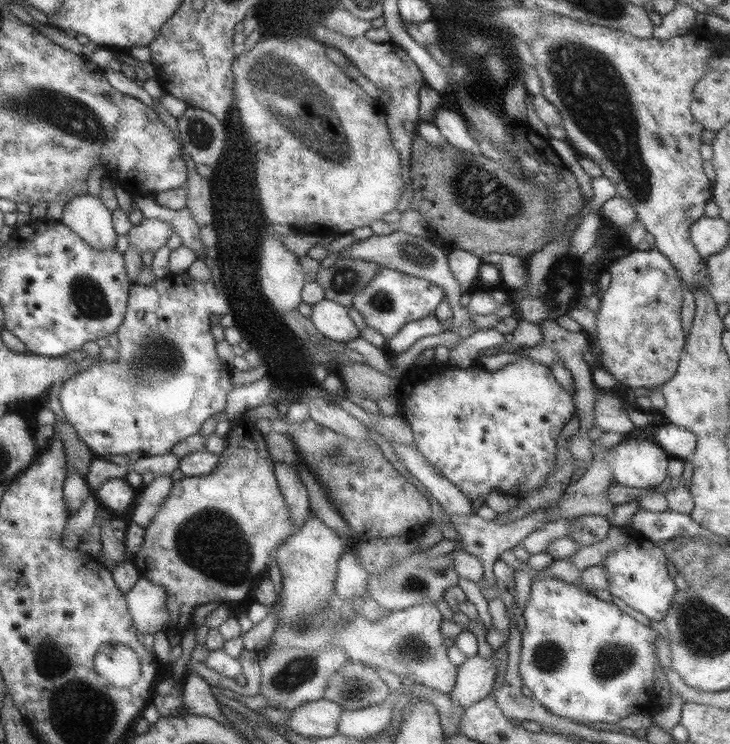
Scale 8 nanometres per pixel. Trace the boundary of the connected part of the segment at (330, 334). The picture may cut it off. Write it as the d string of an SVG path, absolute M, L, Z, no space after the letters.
M323 299L312 305L311 320L314 326L330 340L348 342L360 337L360 330L348 315L348 307Z

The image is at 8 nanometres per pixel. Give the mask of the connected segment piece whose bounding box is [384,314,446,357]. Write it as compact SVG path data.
M434 314L429 317L418 319L408 324L405 324L392 338L386 340L386 345L384 349L392 356L398 356L406 350L409 350L415 342L418 342L420 338L424 338L425 336L432 336L433 334L440 334L440 332L446 331L443 330L441 321L435 317Z

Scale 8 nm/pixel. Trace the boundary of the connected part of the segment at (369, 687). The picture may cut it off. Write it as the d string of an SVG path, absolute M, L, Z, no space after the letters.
M351 662L331 676L324 700L336 702L343 711L382 704L392 690L380 675L362 662Z

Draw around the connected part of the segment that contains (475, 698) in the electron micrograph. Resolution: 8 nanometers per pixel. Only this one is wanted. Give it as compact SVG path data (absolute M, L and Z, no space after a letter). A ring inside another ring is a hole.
M496 652L484 658L477 654L467 657L467 661L457 667L456 684L450 692L454 705L466 710L490 695L498 668Z

